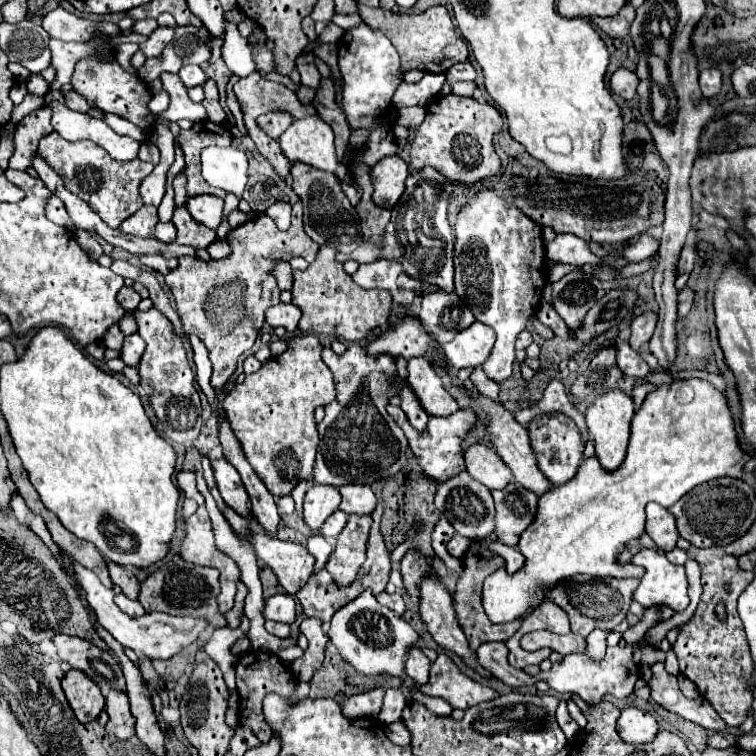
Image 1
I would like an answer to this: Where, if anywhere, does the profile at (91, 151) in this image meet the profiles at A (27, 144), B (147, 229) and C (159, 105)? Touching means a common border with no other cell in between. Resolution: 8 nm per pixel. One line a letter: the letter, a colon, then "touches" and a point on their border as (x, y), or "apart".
A: touches (40, 141)
B: touches (128, 217)
C: apart

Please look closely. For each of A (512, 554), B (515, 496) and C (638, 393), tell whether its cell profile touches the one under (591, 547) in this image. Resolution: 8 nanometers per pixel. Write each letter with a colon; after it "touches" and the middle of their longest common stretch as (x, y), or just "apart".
A: touches (522, 565)
B: touches (529, 524)
C: touches (645, 398)

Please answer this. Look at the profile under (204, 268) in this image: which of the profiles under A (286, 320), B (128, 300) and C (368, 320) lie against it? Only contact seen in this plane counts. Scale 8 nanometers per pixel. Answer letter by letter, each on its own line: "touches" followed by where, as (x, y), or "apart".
A: touches (265, 312)
B: apart
C: touches (316, 255)

